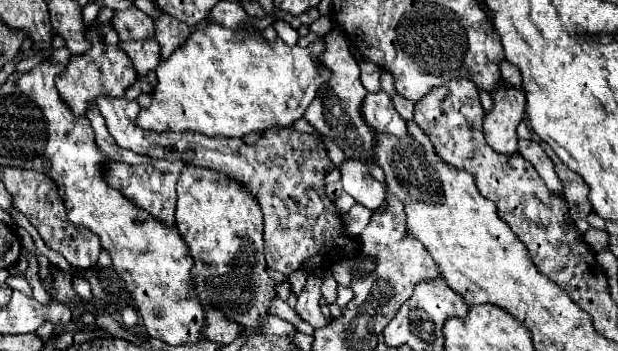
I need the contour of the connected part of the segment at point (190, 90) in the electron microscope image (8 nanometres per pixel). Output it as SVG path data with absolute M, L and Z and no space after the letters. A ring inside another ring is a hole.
M213 21L199 31L193 31L171 57L161 59L155 73L157 87L151 93L141 93L137 97L141 111L135 125L151 131L197 131L209 137L243 137L251 131L265 131L275 125L291 125L295 119L303 117L305 109L315 99L317 89L329 77L329 71L323 65L317 65L317 57L311 53L311 47L287 45L281 39L267 41L259 31L231 31Z

